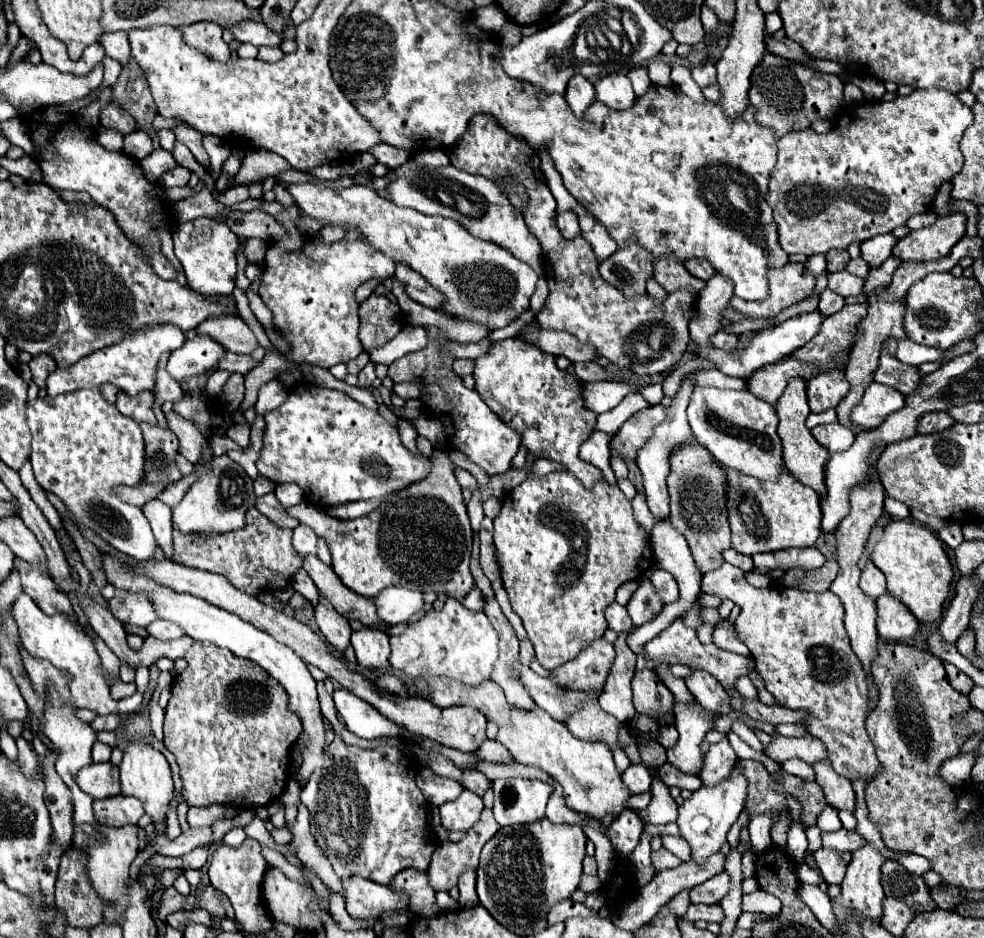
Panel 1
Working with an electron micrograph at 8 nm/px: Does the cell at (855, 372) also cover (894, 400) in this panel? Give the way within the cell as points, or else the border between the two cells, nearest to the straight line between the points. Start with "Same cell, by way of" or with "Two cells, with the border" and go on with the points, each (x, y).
Two cells, with the border (867, 429), (862, 428), (862, 426), (857, 425), (855, 422), (852, 422), (851, 413), (853, 412), (853, 409), (862, 401), (865, 389), (874, 381)

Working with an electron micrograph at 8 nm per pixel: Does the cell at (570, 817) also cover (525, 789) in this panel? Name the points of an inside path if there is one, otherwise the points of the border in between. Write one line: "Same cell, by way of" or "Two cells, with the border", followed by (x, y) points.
Two cells, with the border (545, 818), (546, 806), (549, 801), (549, 797), (553, 792), (553, 786), (550, 782)

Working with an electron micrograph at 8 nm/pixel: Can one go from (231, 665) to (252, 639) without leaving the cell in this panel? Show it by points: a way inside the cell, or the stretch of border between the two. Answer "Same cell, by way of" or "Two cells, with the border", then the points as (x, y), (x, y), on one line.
Two cells, with the border (200, 641), (211, 642), (216, 646), (227, 648), (236, 656), (251, 660), (251, 663), (257, 664), (272, 678)

